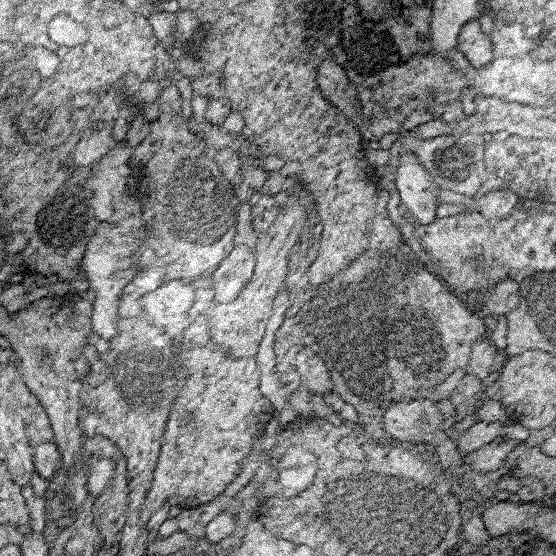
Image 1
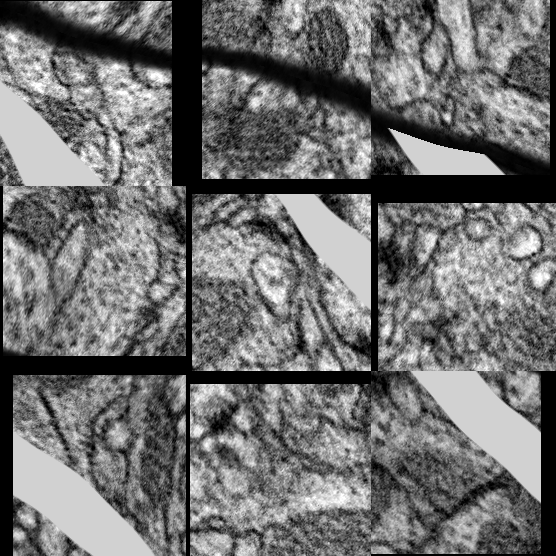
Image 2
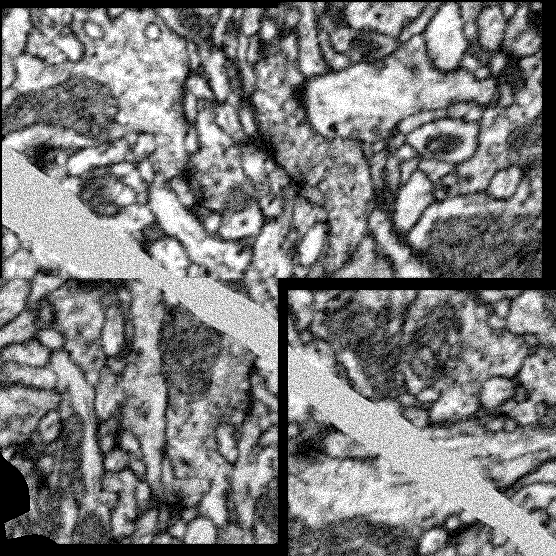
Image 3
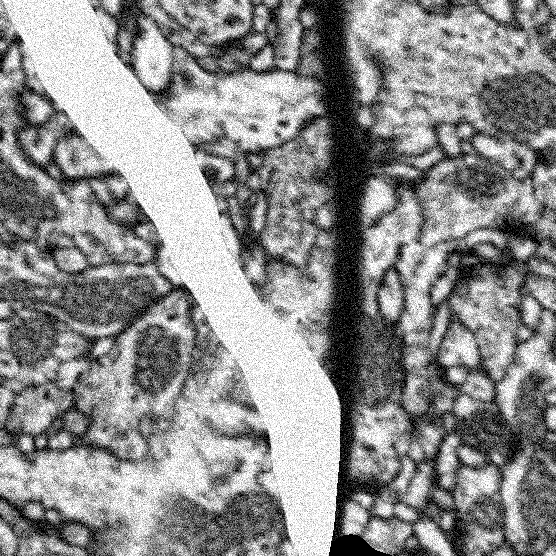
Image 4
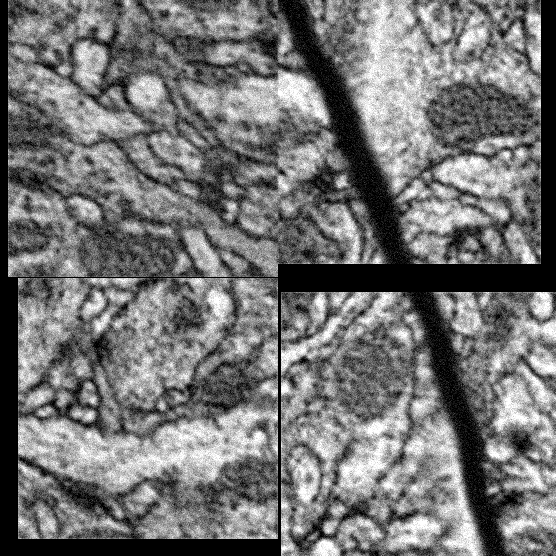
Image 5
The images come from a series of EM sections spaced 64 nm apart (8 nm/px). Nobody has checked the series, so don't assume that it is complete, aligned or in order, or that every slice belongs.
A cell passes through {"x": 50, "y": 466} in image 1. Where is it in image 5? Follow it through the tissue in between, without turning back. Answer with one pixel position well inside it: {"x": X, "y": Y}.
{"x": 500, "y": 449}

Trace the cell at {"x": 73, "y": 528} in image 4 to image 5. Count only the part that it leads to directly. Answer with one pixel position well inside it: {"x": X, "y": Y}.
{"x": 138, "y": 502}

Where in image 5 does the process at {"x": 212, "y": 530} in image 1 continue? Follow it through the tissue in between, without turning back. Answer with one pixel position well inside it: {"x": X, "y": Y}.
{"x": 325, "y": 553}

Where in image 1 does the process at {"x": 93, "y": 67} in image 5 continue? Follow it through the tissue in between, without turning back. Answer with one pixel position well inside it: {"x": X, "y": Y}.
{"x": 473, "y": 43}

